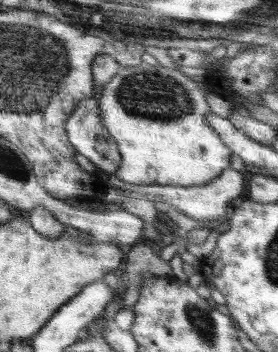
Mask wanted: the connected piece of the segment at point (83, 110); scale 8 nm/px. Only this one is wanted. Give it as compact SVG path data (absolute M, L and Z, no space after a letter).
M91 97L77 103L67 119L66 132L75 151L87 157L97 170L114 176L121 164L115 139L105 129L99 111L99 99Z

